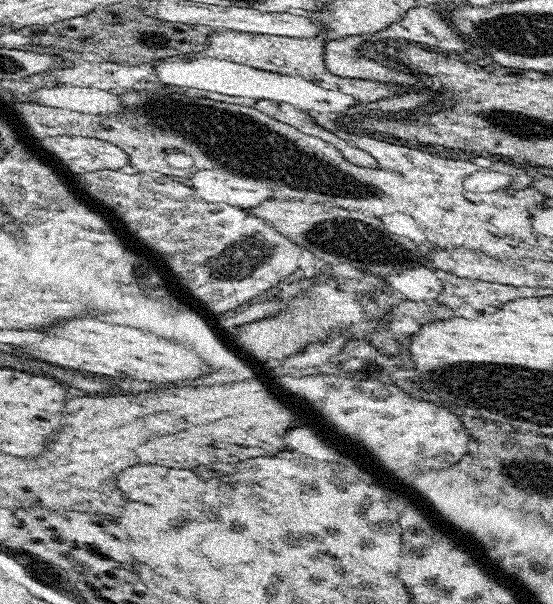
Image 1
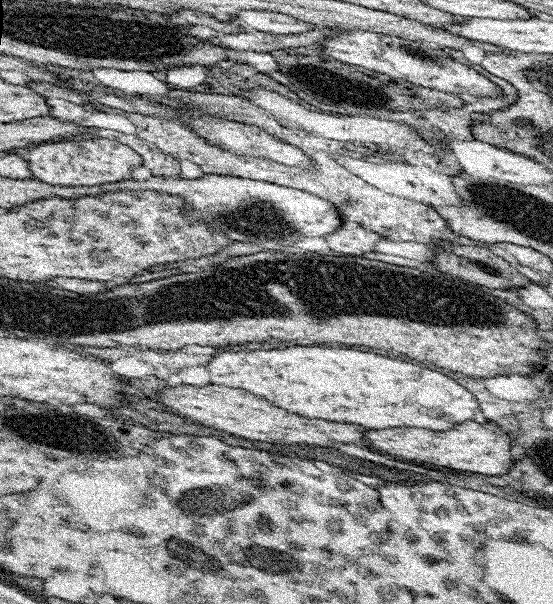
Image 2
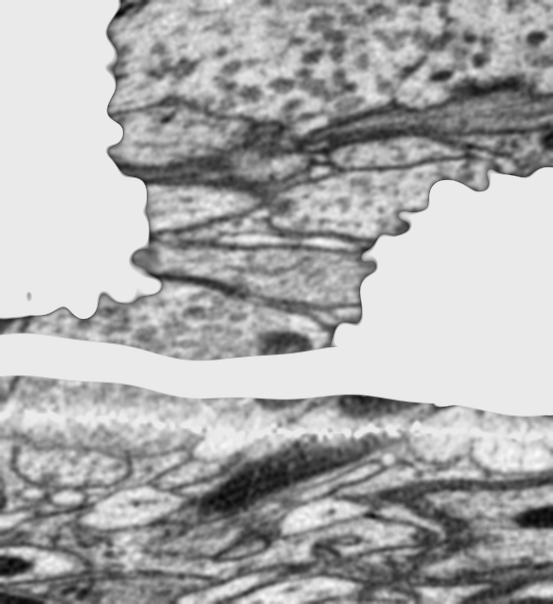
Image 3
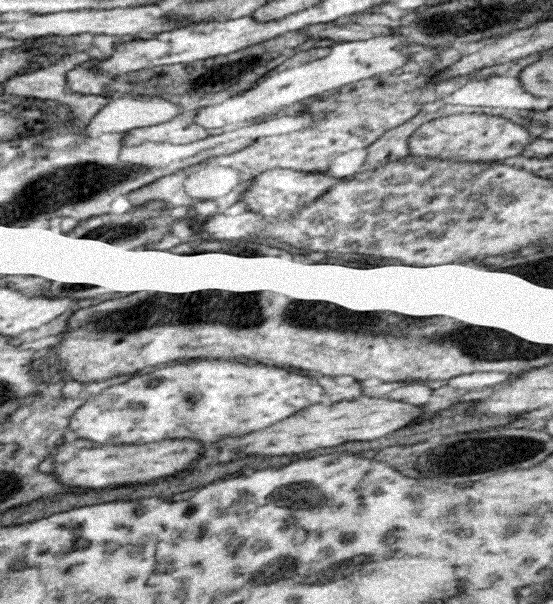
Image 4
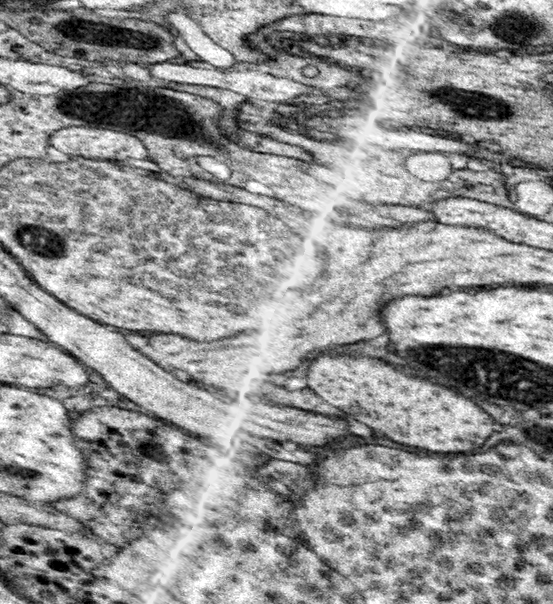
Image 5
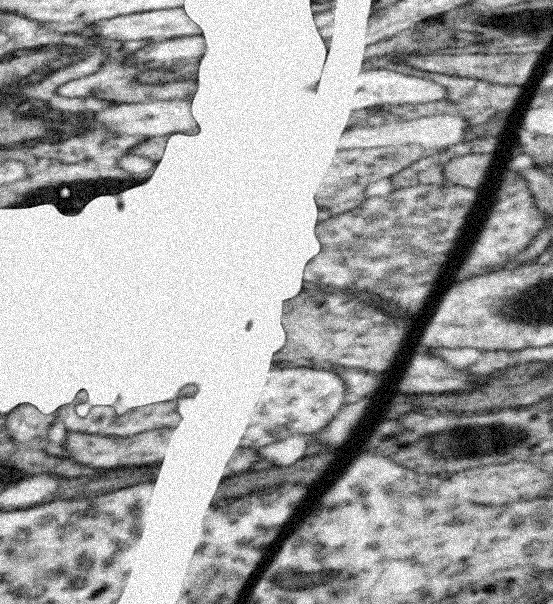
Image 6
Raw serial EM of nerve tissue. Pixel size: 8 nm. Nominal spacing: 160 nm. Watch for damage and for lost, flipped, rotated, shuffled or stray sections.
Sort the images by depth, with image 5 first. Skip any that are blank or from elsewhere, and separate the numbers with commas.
5, 1, 3, 6, 4, 2

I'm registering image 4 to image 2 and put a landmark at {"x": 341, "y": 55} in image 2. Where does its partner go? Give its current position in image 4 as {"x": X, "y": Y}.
{"x": 212, "y": 48}

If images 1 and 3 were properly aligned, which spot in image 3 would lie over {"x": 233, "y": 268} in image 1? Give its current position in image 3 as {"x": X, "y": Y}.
{"x": 261, "y": 329}

